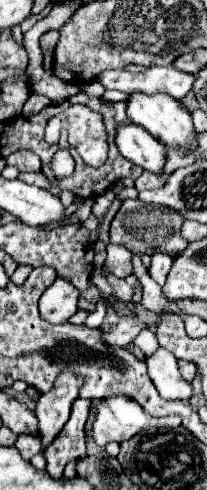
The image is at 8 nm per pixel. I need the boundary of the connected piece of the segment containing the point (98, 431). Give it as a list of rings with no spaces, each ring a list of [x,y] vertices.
[[[126,396],[106,398],[98,404],[98,414],[92,426],[92,436],[98,446],[106,442],[124,442],[144,428],[176,428],[180,426],[178,416],[150,418],[140,404]]]

